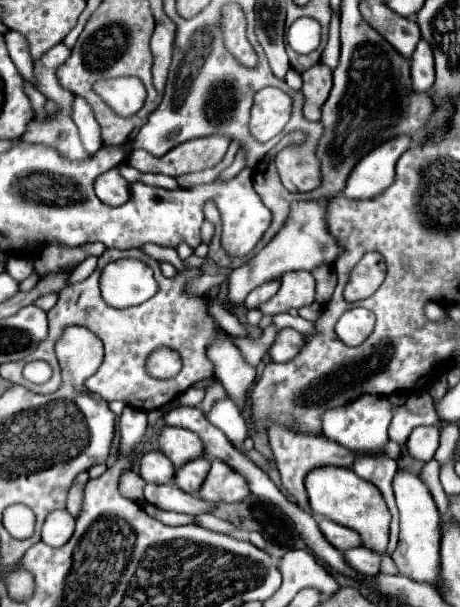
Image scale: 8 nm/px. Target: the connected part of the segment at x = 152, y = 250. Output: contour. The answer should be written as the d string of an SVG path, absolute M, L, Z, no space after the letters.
M149 243L143 245L141 250L159 262L171 263L179 272L186 270L184 261L179 258L174 248L165 248Z

